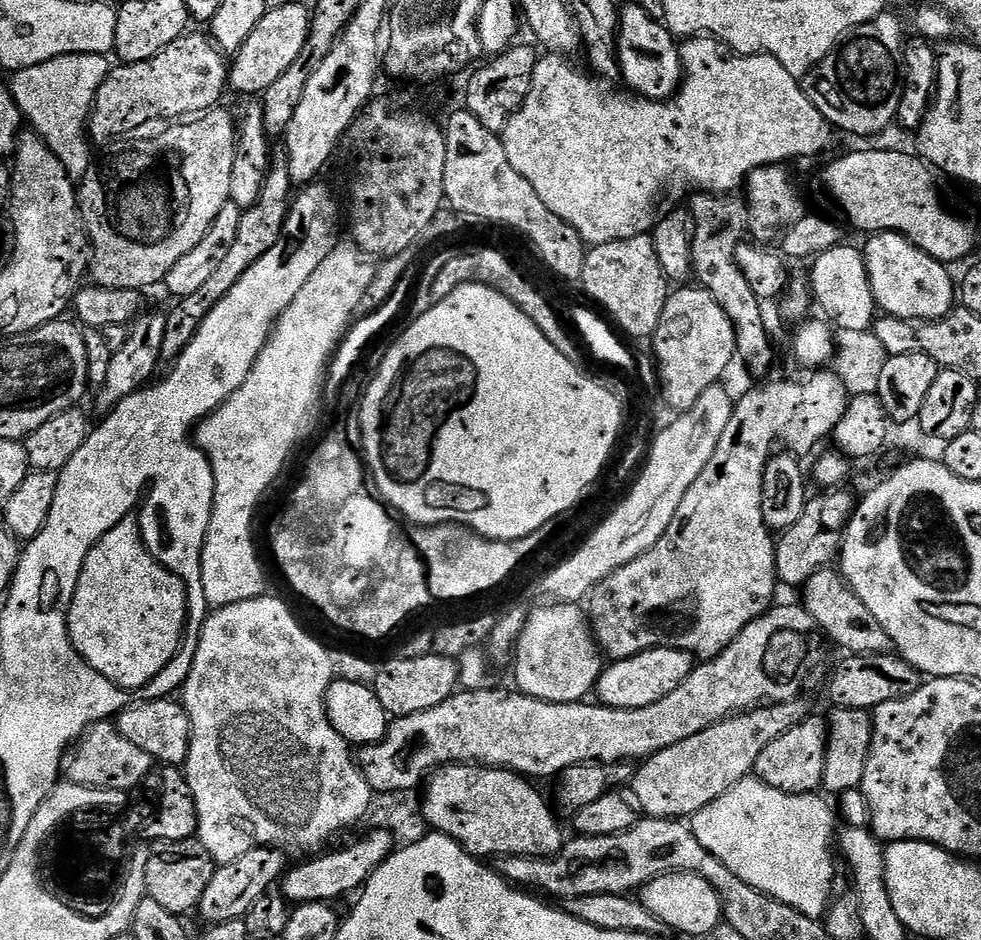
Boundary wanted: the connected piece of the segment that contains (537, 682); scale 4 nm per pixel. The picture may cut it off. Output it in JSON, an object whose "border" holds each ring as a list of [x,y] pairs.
{"border":[[[572,602],[549,604],[552,605],[530,612],[520,632],[514,649],[517,689],[523,695],[542,701],[579,703],[587,697],[585,695],[588,692],[595,689],[604,662],[585,611]]]}

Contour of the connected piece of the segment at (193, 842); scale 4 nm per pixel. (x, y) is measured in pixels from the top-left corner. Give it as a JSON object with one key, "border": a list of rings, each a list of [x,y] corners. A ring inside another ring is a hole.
{"border":[[[196,838],[182,842],[161,840],[153,843],[151,850],[146,865],[147,899],[159,902],[163,908],[178,917],[183,917],[184,912],[195,913],[200,907],[202,894],[210,883],[210,878],[214,878],[218,867],[212,855],[206,850],[206,846],[202,846]]]}

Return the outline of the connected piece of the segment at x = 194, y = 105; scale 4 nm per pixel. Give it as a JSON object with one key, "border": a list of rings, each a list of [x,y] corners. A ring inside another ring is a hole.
{"border":[[[189,30],[154,58],[116,67],[109,71],[92,103],[87,131],[93,141],[112,142],[163,116],[188,118],[217,107],[228,88],[230,64],[225,53],[207,35]]]}

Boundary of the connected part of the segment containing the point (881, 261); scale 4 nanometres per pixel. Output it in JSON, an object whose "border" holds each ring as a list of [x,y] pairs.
{"border":[[[877,232],[867,237],[868,245],[863,245],[862,251],[864,253],[864,265],[868,271],[868,277],[870,278],[870,286],[872,287],[872,293],[876,299],[877,309],[884,316],[893,316],[899,320],[941,320],[943,316],[949,316],[952,313],[952,309],[957,307],[958,304],[958,288],[954,283],[954,276],[952,276],[949,269],[942,262],[938,262],[934,258],[930,258],[930,254],[926,254],[913,240],[908,240],[907,237],[903,236],[900,232]]]}

